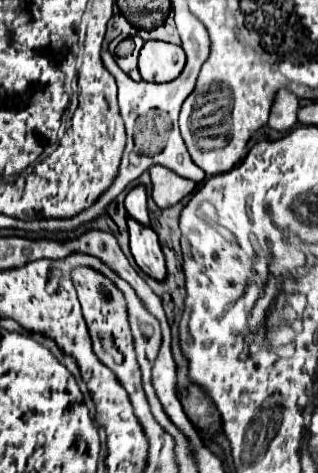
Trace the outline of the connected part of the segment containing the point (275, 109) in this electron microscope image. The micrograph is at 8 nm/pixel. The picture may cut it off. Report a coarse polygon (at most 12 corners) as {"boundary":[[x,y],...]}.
{"boundary":[[280,90],[268,126],[288,132],[298,122],[298,98]]}

